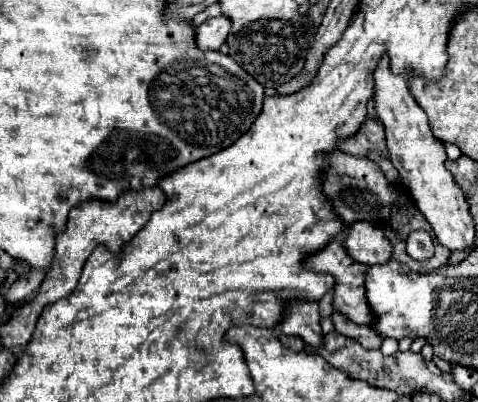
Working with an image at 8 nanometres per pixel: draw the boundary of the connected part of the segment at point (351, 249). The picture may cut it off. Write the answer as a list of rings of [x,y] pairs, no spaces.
[[[353,222],[347,228],[345,244],[347,256],[363,264],[381,264],[391,260],[391,244],[383,238],[383,232],[371,222]]]

